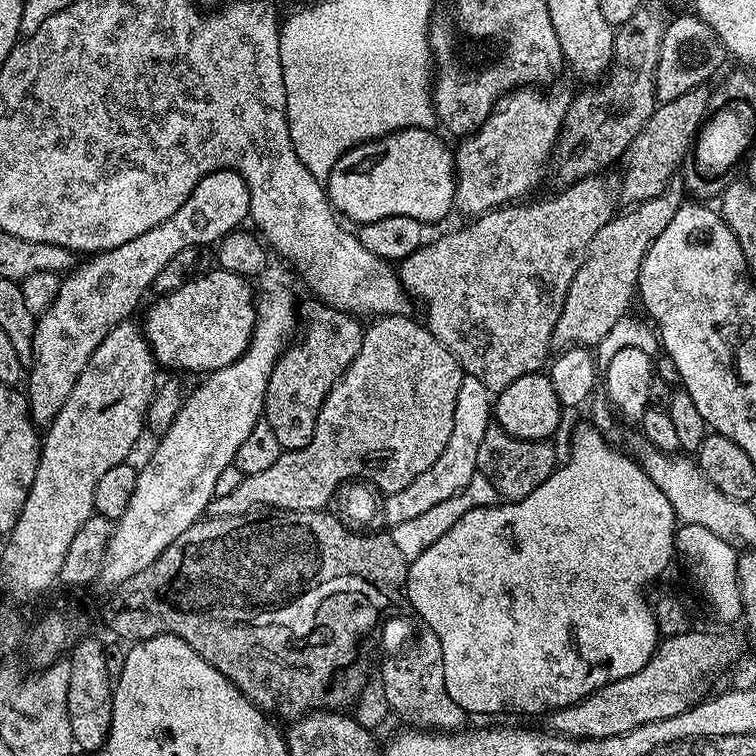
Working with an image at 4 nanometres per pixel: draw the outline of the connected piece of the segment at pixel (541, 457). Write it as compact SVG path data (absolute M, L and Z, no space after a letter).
M493 422L489 424L482 443L478 446L476 471L486 478L486 482L490 482L490 486L494 486L501 501L511 502L534 494L534 490L538 490L538 486L550 478L550 474L558 467L556 455L558 449L551 439L520 440L517 436L506 434L506 430Z

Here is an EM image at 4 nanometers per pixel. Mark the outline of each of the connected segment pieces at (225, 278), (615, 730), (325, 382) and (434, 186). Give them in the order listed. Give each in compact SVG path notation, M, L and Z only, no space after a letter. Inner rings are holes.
M216 266L213 269L213 272L208 270L195 276L178 290L163 293L157 304L149 306L148 313L142 319L144 336L161 369L177 368L180 372L207 374L222 366L230 366L230 362L237 360L246 350L256 325L256 300L248 285L251 283L245 277L230 274L222 267Z
M689 630L661 639L650 662L646 662L638 674L618 678L618 682L602 686L577 704L557 708L551 713L551 731L561 736L571 736L573 740L601 740L621 736L650 722L674 718L692 705L701 703L712 672L730 668L741 656L740 640L736 636Z
M308 298L305 304L299 305L298 316L302 321L300 341L298 336L295 343L284 349L270 372L270 382L266 382L264 395L262 418L273 428L285 452L298 450L314 438L314 426L318 422L322 402L326 402L340 375L348 369L358 350L362 350L365 329L365 325L351 312L343 312L315 298Z
M401 128L399 132L357 144L338 158L326 177L328 203L345 221L356 220L357 225L391 216L414 218L425 226L442 219L448 211L453 211L456 202L456 161L453 149L447 148L434 133L426 128Z

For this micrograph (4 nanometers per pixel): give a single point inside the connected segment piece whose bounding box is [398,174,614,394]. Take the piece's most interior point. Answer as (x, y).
(492, 291)

